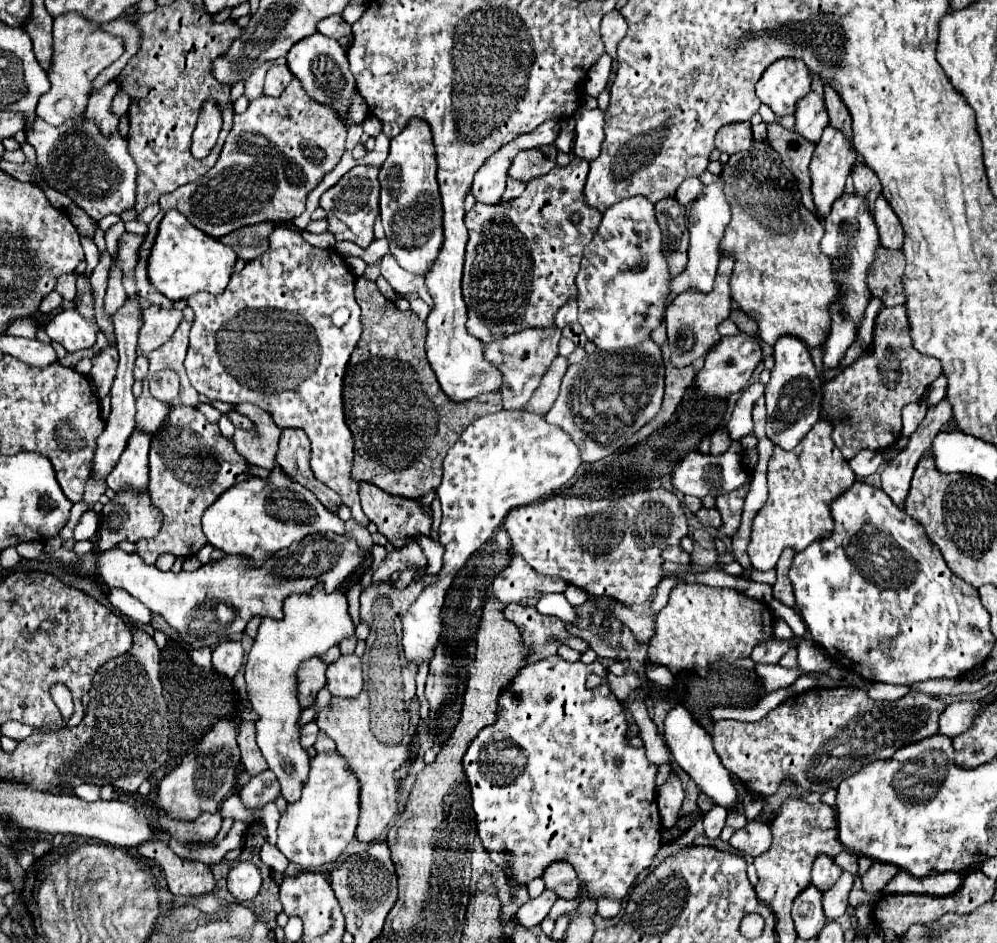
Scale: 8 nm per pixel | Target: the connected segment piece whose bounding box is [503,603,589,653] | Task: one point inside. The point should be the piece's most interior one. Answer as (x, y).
(535, 629)

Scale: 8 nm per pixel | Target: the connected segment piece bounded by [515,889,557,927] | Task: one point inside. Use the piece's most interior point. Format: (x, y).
(535, 910)

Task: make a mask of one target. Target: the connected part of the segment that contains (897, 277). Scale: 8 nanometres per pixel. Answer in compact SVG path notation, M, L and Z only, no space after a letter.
M877 249L875 265L869 271L869 289L875 297L883 299L885 307L905 303L905 291L901 289L901 277L905 275L905 257L901 249Z

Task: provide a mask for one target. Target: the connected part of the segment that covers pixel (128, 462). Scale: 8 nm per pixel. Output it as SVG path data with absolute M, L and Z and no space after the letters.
M141 429L133 431L125 453L121 455L119 463L113 467L111 475L107 477L107 485L115 491L123 487L145 489L149 481L149 445L151 433L141 433Z

